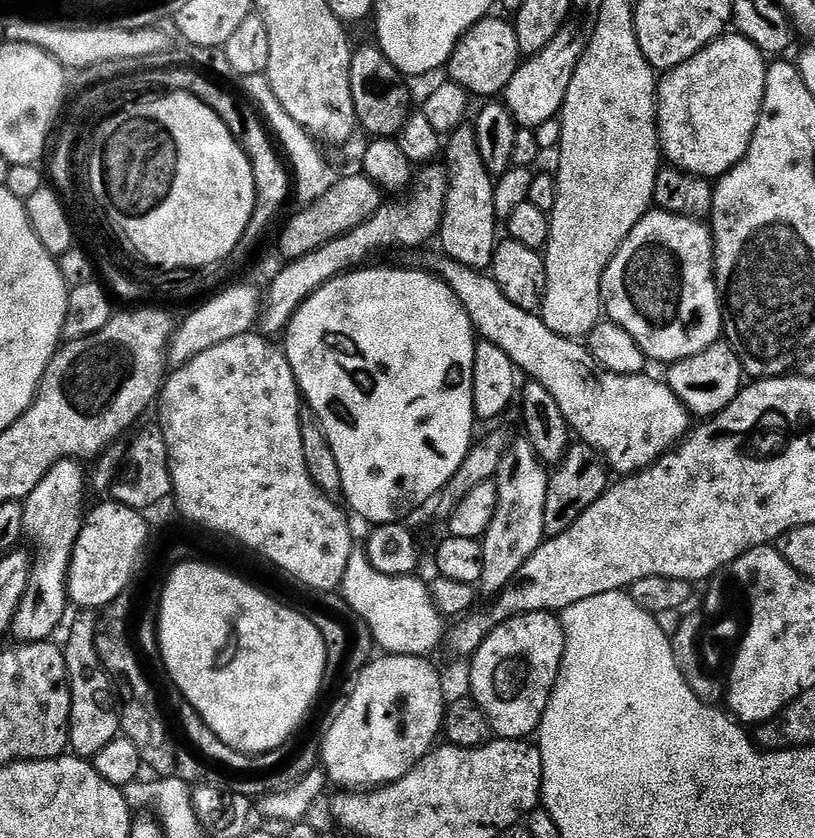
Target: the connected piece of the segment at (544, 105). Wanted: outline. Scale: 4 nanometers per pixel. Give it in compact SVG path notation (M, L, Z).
M561 30L538 55L525 59L503 90L502 103L521 129L537 130L559 117L568 83L582 51L581 45L576 45L575 34L568 31Z

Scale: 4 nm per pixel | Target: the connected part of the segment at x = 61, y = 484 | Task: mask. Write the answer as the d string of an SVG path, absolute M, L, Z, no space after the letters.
M61 458L23 501L24 518L31 534L38 538L40 561L30 572L30 590L23 593L17 612L60 612L67 615L70 604L69 569L77 538L84 525L84 488L88 482L83 465Z

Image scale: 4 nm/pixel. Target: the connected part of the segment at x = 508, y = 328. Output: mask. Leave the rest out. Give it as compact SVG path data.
M447 258L439 259L433 262L431 271L450 286L450 290L472 320L472 327L478 333L479 339L488 340L494 346L498 346L523 375L525 372L525 377L539 381L554 398L568 428L575 435L577 432L581 436L579 439L589 449L600 451L604 455L603 463L608 468L610 466L614 471L622 472L620 474L635 473L641 466L659 460L673 445L685 439L690 428L690 416L676 395L668 389L667 383L660 381L659 384L658 381L651 380L648 374L616 376L612 372L601 370L583 343L554 334L544 325L544 321L536 312L527 312L514 306L514 302L510 302L510 298L502 294L499 282L492 279L491 275L475 268L467 268Z

